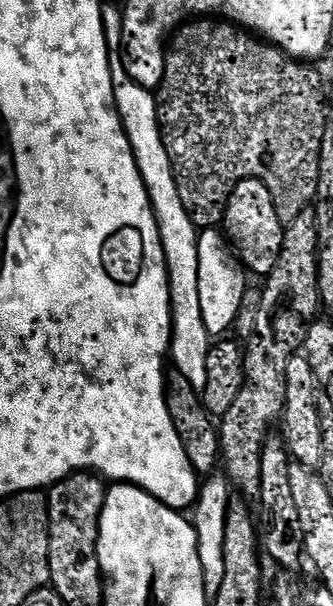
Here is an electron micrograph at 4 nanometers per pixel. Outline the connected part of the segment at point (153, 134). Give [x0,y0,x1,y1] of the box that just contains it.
[105,18,211,393]

